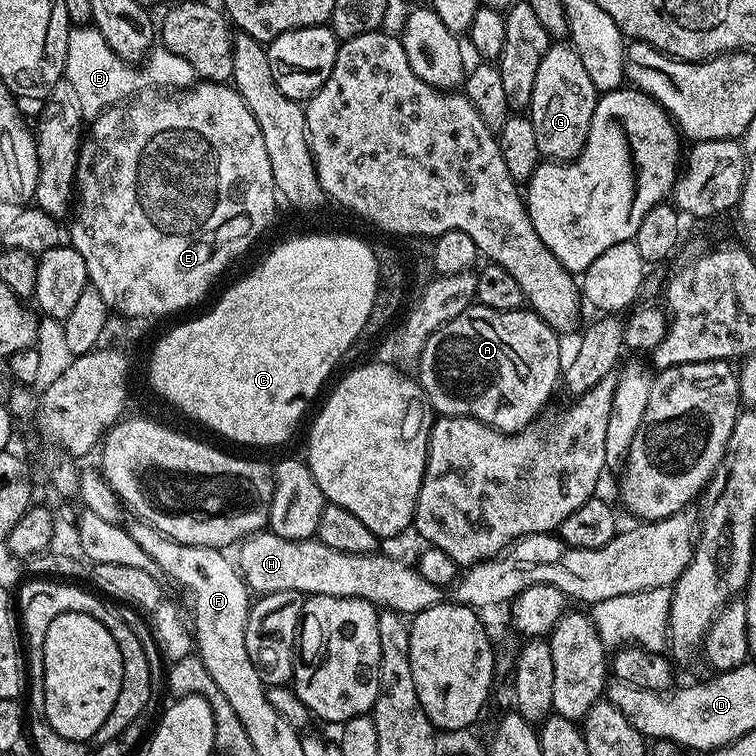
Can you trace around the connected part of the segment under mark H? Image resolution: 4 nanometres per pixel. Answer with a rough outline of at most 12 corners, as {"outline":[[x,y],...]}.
{"outline":[[255,532],[253,593],[362,598],[411,618],[441,589],[411,563]]}

